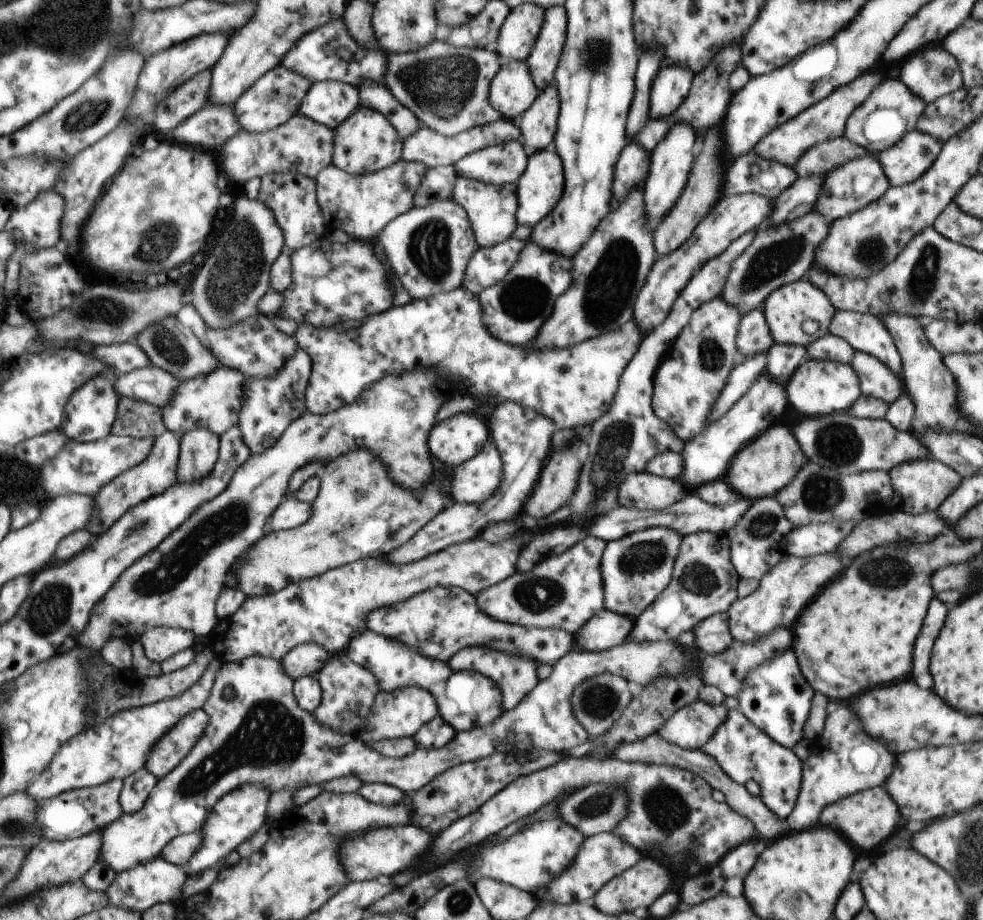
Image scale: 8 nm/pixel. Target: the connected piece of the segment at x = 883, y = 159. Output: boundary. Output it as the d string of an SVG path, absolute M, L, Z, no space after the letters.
M907 132L894 146L878 155L882 172L890 187L914 182L932 166L942 150L942 142L936 136L922 132Z

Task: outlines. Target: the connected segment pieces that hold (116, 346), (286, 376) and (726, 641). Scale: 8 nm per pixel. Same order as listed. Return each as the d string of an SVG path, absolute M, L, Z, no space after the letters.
M134 341L96 345L93 346L91 353L100 362L104 362L104 364L114 368L119 375L128 374L132 370L151 365L148 356L144 354L144 351Z
M298 348L294 352L294 356L284 362L282 372L278 372L276 376L270 376L270 378L246 377L245 406L241 411L241 418L237 427L241 428L244 433L245 443L249 445L252 454L262 454L262 452L272 448L278 442L284 430L306 412L306 384L308 384L308 376L310 376L310 364L312 364L310 358Z
M727 612L705 618L693 628L692 634L696 648L710 656L718 656L726 652L734 641L728 628Z

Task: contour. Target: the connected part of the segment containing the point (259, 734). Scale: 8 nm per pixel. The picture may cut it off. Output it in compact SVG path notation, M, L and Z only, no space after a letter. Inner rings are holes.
M675 640L622 643L604 652L568 651L568 654L553 664L552 674L546 680L539 680L532 692L528 692L512 710L504 712L500 718L496 718L486 728L473 728L469 731L457 732L454 738L442 748L430 750L418 748L402 758L392 758L382 756L380 752L372 750L358 737L344 736L340 732L334 732L332 728L320 724L311 712L302 710L293 693L295 679L286 676L280 661L270 657L253 656L233 663L222 663L222 670L218 671L212 694L203 707L210 722L208 722L204 734L200 736L198 744L174 770L159 779L148 802L140 811L134 812L134 814L123 813L120 818L101 830L104 833L104 846L101 848L99 857L106 866L110 866L115 873L121 873L157 859L161 856L164 848L177 836L201 831L206 818L216 808L216 804L229 792L237 791L246 784L262 784L266 790L274 793L284 790L284 788L292 790L292 788L310 786L310 784L314 786L314 784L342 778L342 776L356 776L364 783L387 784L411 795L445 770L478 760L478 758L482 760L484 756L498 753L501 749L516 746L525 751L529 749L560 751L576 748L589 739L586 730L580 726L578 719L574 716L571 702L572 693L584 680L609 672L623 676L627 681L650 686L660 676L684 674L688 670L688 666L692 664L688 660L688 654L682 652L680 642ZM228 686L232 688L232 698L224 696L224 688L228 688Z

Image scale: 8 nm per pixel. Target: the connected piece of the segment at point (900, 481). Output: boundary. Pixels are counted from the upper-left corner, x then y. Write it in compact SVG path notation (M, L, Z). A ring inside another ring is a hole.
M934 458L928 460L910 460L904 464L894 466L890 472L894 496L892 505L898 511L909 515L926 514L926 512L936 512L941 507L942 502L956 492L956 488L962 484L962 476L947 464Z

